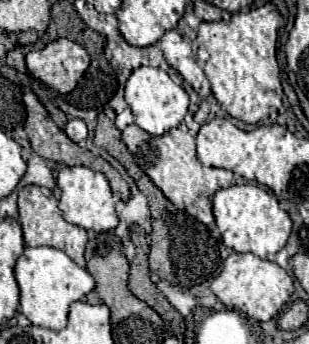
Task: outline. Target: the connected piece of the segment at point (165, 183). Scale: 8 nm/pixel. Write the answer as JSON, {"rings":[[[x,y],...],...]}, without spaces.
{"rings":[[[135,124],[123,130],[123,142],[131,150],[139,168],[153,180],[153,184],[173,202],[177,210],[185,210],[203,224],[213,224],[213,196],[217,190],[233,184],[233,172],[221,168],[207,168],[195,156],[195,138],[181,128],[169,130],[163,136],[151,136]]]}

